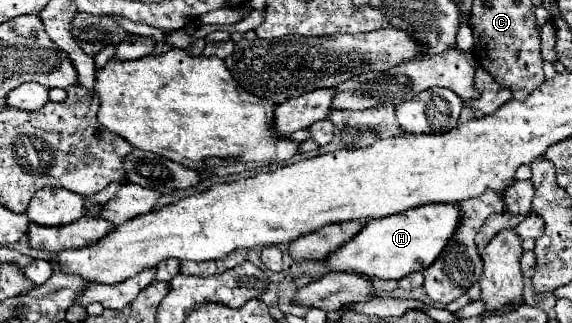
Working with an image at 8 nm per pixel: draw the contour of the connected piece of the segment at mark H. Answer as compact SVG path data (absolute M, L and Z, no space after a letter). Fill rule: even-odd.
M424 204L400 214L368 220L360 234L356 234L348 244L328 258L328 268L338 272L368 274L384 280L400 280L412 272L428 268L428 264L432 264L446 248L458 226L458 204Z

